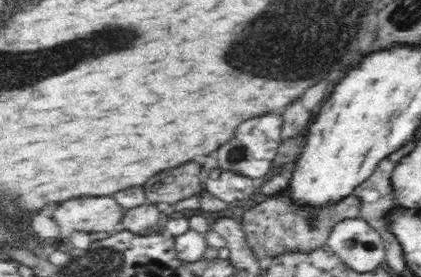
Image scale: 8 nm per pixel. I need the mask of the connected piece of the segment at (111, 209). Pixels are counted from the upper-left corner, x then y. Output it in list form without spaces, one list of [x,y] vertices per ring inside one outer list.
[[[113,197],[75,198],[63,202],[51,216],[57,224],[55,240],[69,241],[73,232],[105,232],[115,229],[121,222],[123,208],[120,208]]]

